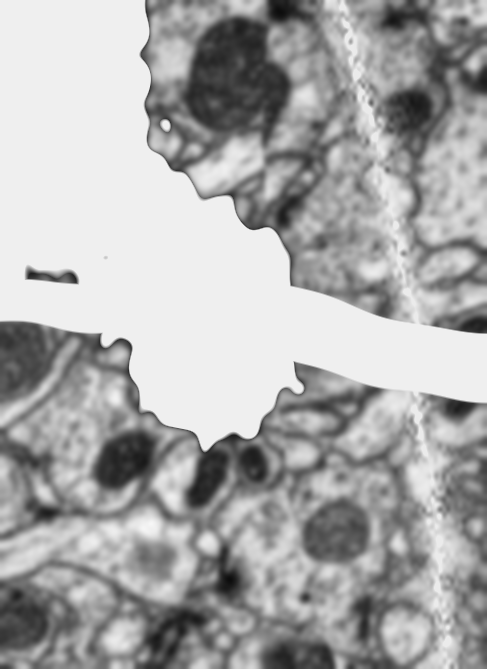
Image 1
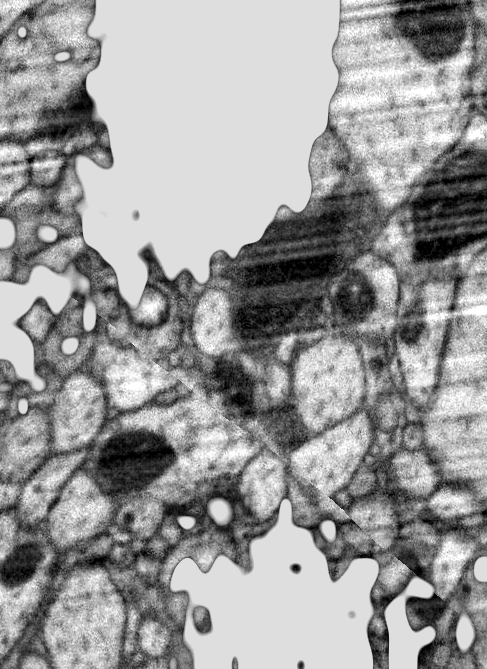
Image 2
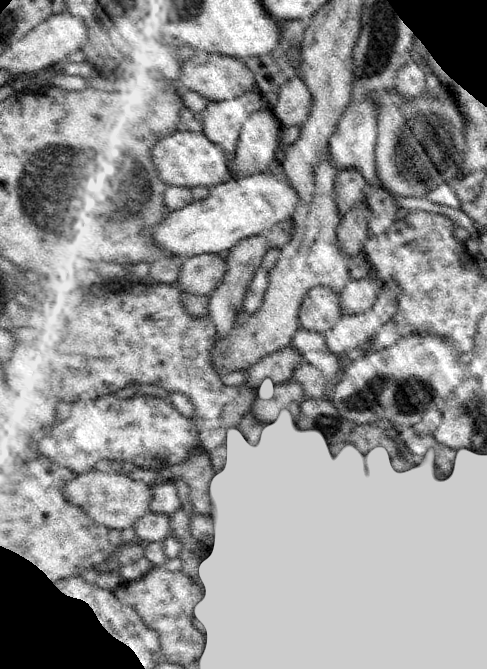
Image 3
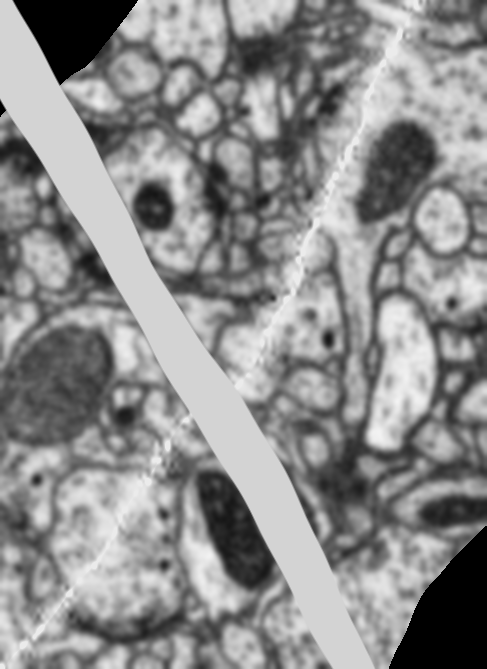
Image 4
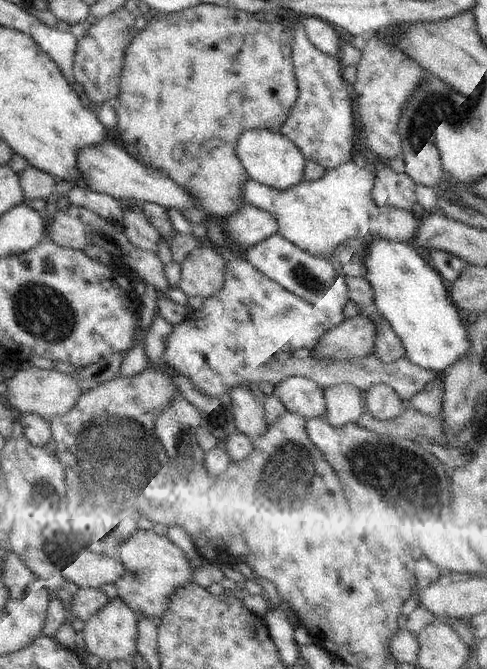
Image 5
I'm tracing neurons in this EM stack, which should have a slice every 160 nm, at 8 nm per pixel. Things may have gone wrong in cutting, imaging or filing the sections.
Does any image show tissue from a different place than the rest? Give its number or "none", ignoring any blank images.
2

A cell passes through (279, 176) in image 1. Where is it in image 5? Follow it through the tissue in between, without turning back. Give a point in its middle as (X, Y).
(414, 300)

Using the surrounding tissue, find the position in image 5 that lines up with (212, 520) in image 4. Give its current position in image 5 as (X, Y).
(353, 474)

